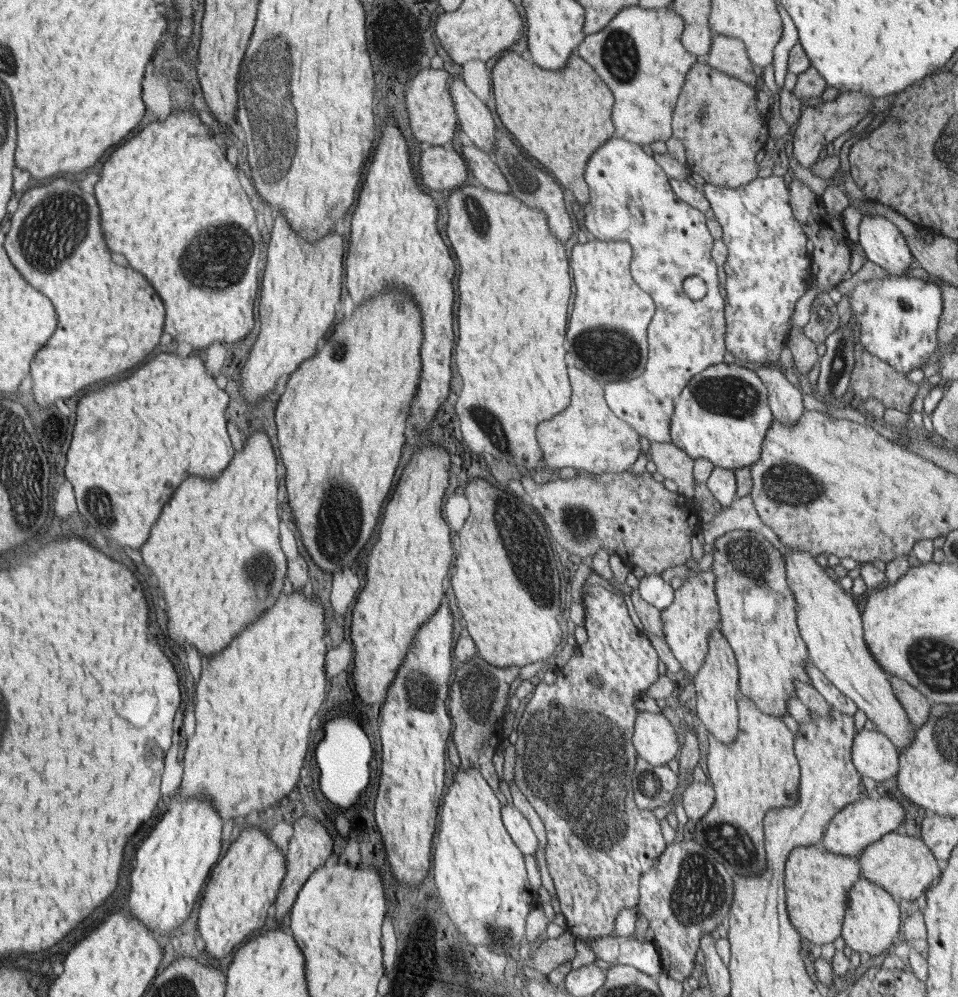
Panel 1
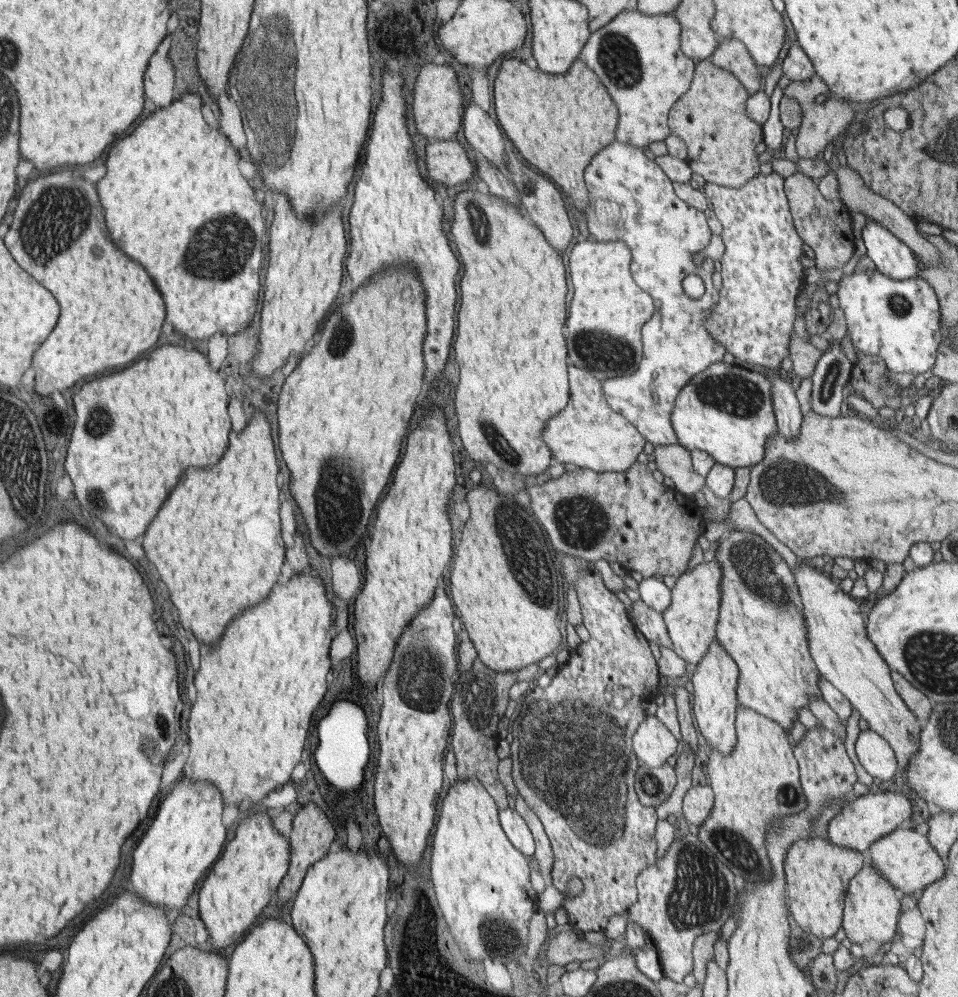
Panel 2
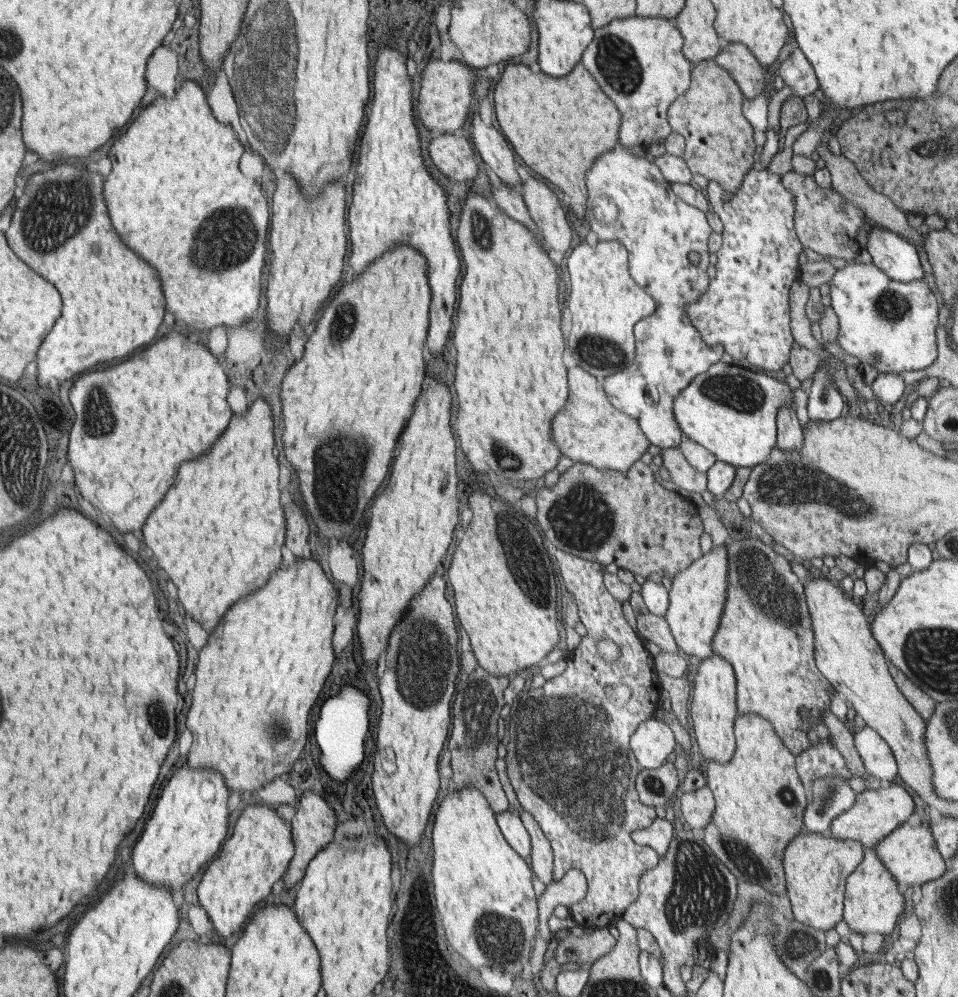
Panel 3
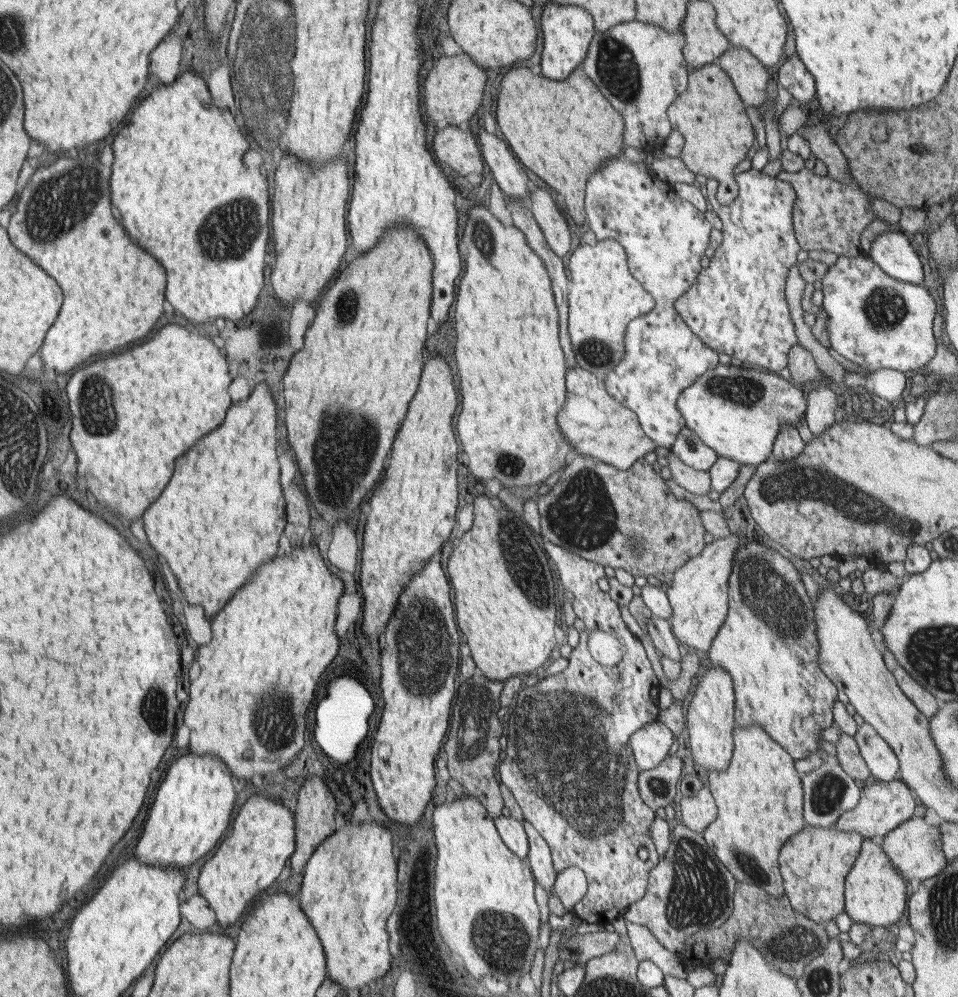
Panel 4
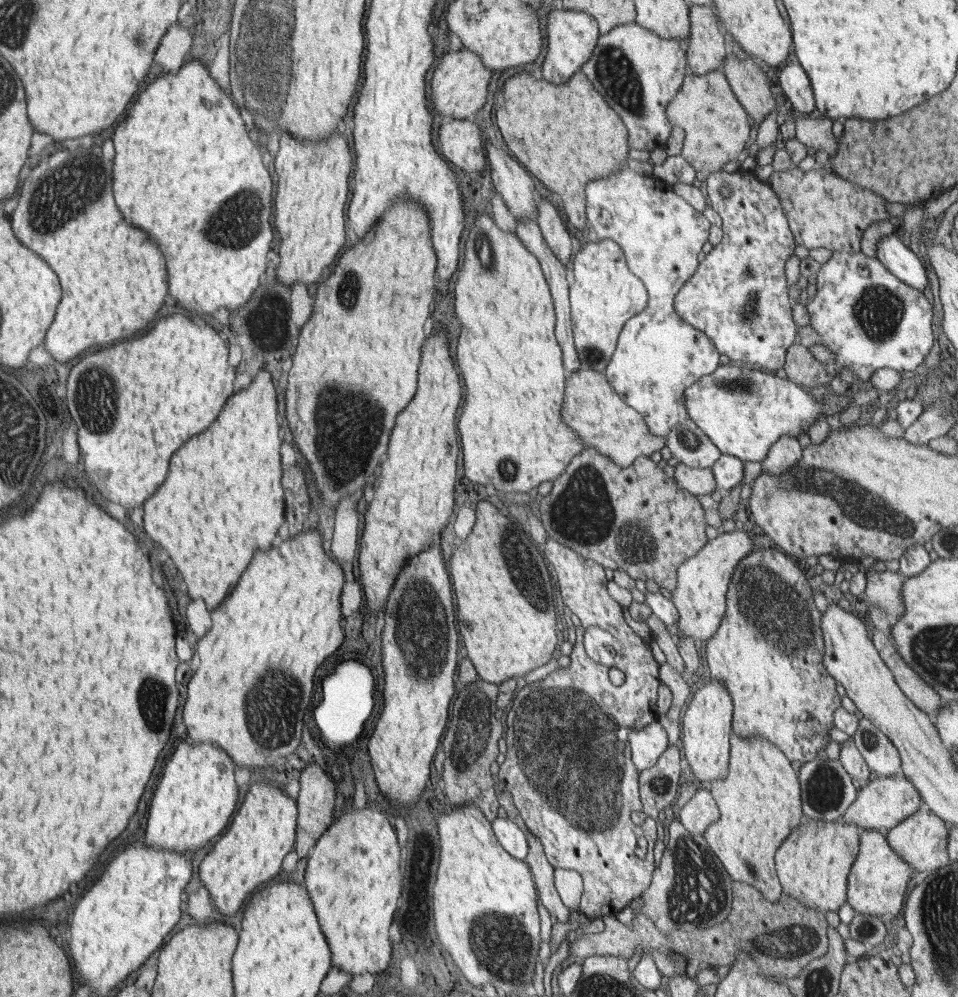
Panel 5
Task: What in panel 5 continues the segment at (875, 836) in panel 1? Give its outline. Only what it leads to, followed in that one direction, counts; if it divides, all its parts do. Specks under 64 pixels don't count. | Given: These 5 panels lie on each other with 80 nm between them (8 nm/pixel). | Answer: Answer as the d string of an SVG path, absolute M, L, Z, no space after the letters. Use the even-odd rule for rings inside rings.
M902 772L892 776L873 776L868 783L857 791L856 800L846 809L841 816L843 822L855 824L861 829L872 829L888 832L898 826L905 818L912 816L923 803L916 787Z

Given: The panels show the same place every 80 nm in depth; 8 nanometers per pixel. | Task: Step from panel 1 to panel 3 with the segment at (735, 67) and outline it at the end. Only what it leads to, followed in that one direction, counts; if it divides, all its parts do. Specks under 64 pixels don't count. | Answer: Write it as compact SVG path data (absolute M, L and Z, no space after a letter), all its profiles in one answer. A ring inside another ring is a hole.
M727 42L714 59L732 75L746 99L758 97L766 88L764 66L745 44Z

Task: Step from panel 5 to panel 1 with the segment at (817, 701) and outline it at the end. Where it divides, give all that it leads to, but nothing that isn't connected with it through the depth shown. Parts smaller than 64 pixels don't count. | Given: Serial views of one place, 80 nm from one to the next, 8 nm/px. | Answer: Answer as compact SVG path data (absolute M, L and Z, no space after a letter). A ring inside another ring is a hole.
M736 529L715 539L712 556L721 632L737 660L739 690L763 713L782 718L787 700L797 697L795 682L811 684L805 671L809 655L797 625L783 554L759 532Z

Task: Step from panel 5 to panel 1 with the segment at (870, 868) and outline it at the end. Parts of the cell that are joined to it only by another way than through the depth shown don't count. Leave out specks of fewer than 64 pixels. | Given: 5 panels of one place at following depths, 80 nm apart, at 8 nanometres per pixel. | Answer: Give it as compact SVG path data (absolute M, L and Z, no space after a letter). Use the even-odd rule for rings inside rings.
M862 874L848 892L848 900L841 931L846 946L860 954L868 952L872 958L884 951L889 952L897 943L900 932L901 913L898 901L886 890L864 879Z

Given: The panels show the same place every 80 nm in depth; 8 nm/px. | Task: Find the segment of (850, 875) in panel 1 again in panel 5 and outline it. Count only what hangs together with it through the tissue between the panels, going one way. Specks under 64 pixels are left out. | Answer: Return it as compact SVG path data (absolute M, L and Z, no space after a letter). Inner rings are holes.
M840 818L826 822L818 821L809 823L807 819L802 820L800 826L796 827L784 839L775 855L775 868L784 894L790 895L801 902L804 906L820 908L820 911L839 912L840 906L847 901L847 884L850 870L859 854L859 838L862 829L855 824L843 822Z

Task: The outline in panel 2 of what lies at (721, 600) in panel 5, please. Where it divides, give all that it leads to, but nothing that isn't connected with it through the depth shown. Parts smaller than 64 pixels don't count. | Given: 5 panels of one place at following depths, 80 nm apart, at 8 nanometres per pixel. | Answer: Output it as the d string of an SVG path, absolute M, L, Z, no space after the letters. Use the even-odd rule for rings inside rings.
M715 561L698 564L692 571L678 576L671 589L670 606L663 612L663 619L672 641L672 650L688 664L697 665L706 656L716 636L721 601L720 565Z

